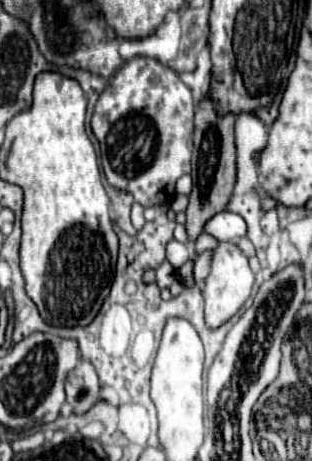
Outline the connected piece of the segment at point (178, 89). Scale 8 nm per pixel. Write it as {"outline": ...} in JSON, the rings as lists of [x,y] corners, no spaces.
{"outline":[[[134,57],[126,61],[114,75],[114,85],[110,83],[102,91],[102,97],[98,97],[90,125],[100,141],[102,169],[112,187],[132,193],[142,207],[166,205],[174,199],[174,183],[178,181],[178,177],[190,173],[190,157],[194,147],[192,91],[182,83],[174,69],[152,57]]]}

